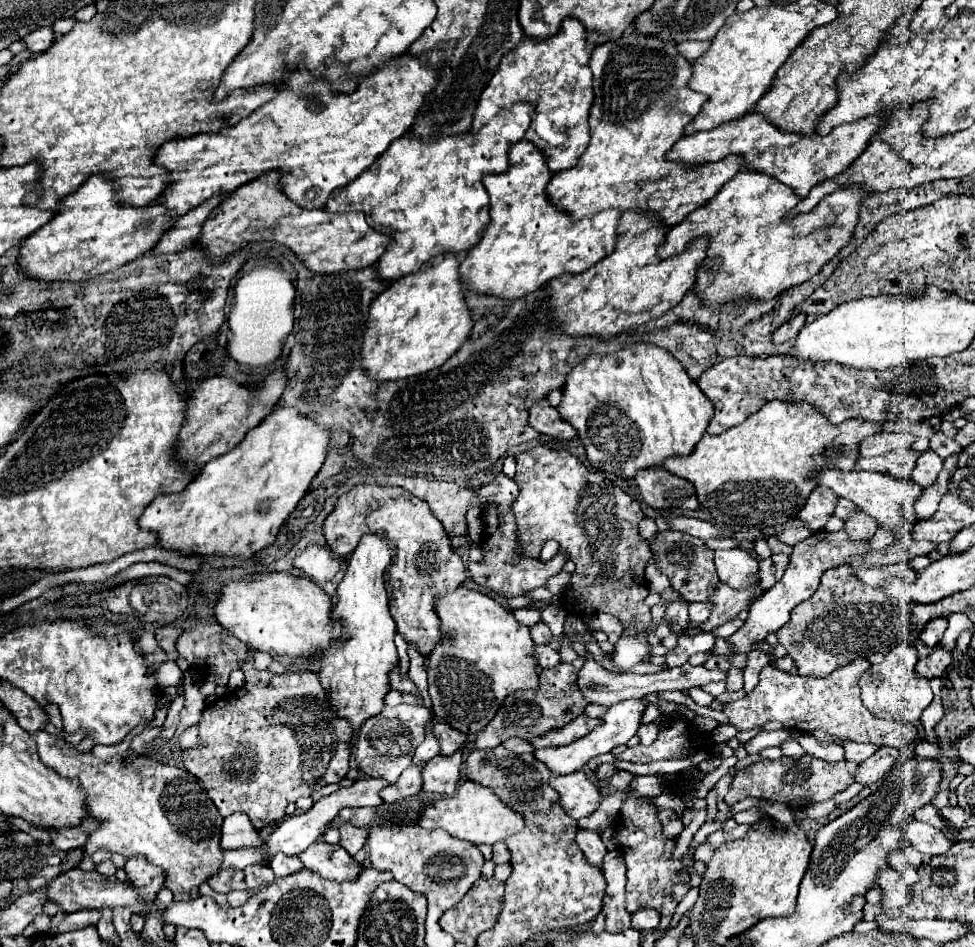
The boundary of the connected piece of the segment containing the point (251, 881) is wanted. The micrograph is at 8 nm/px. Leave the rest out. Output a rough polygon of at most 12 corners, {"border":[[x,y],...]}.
{"border":[[268,866],[244,868],[246,884],[252,892],[276,880]]}

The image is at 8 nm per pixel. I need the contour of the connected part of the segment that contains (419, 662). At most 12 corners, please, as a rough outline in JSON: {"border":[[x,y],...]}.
{"border":[[410,654],[410,680],[416,684],[424,708],[432,708],[424,658]]}

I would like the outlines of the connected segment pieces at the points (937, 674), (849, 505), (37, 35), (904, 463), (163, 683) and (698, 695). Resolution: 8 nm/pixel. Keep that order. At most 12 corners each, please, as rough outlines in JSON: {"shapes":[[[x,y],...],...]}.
{"shapes":[[[932,650],[914,672],[926,680],[942,678],[952,662],[950,652]],[[840,498],[834,516],[848,520],[858,512],[854,502]],[[40,28],[28,34],[26,50],[40,54],[54,40],[52,28]],[[916,450],[858,458],[854,470],[870,470],[908,480]],[[175,662],[161,664],[154,675],[158,687],[176,686],[182,672]],[[699,687],[687,692],[695,703],[709,706],[715,699]]]}

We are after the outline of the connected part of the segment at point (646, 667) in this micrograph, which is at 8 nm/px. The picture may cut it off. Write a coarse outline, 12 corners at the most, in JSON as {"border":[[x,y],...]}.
{"border":[[650,662],[636,664],[628,672],[654,674],[661,672],[664,666]]}

